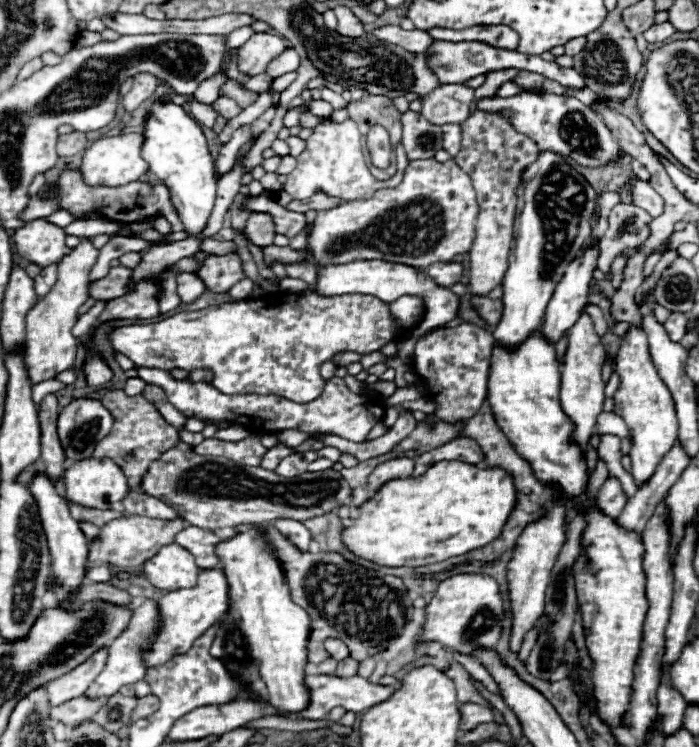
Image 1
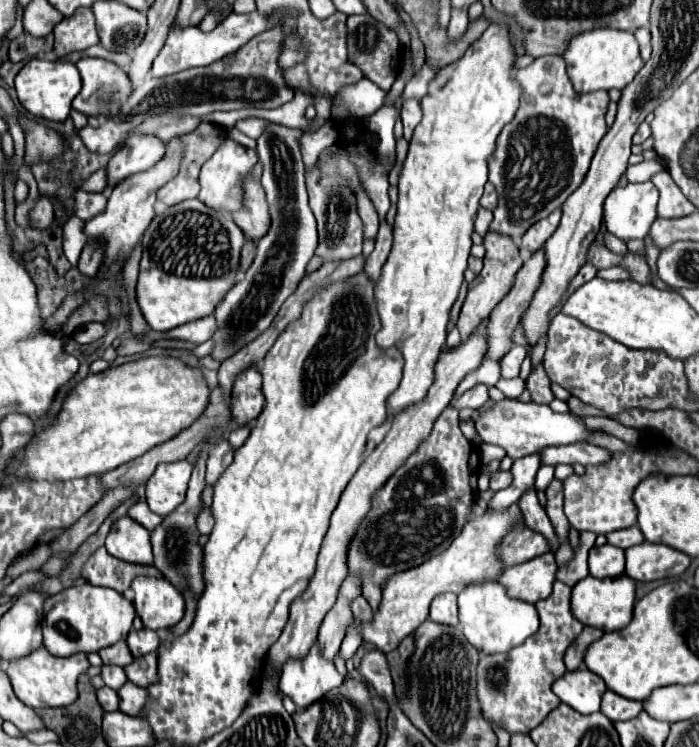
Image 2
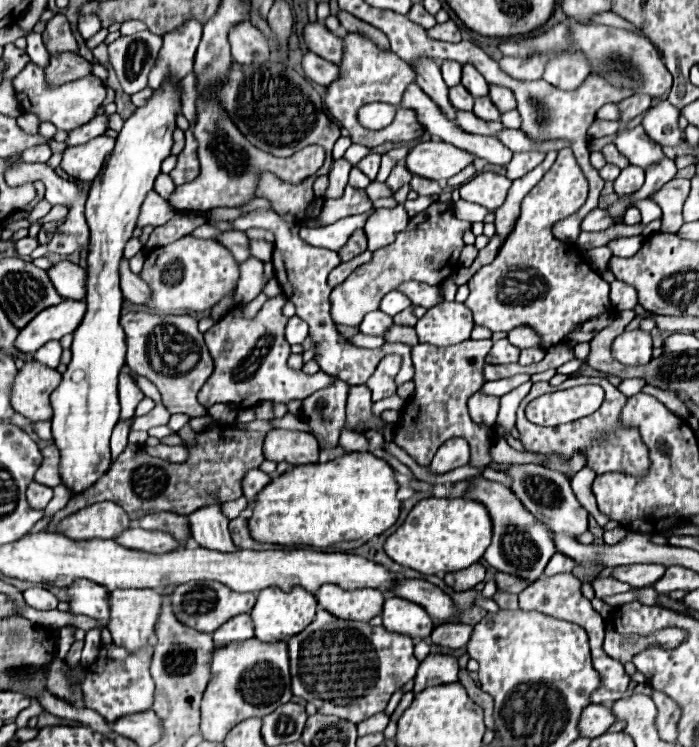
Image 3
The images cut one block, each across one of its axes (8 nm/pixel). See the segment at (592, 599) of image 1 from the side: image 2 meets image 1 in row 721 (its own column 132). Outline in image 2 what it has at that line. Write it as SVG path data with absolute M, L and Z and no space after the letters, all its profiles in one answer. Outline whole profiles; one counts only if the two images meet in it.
M92 584L72 586L50 596L44 604L44 646L54 656L98 652L106 646L112 646L114 642L124 640L132 628L134 616L134 604L112 588L96 588Z

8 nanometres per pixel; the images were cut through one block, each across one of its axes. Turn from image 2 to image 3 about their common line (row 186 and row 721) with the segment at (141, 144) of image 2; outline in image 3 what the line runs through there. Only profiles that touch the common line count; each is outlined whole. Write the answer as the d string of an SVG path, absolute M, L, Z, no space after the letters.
M104 644L98 652L98 658L92 666L84 670L84 706L90 710L96 710L106 722L114 722L120 716L144 712L152 708L152 696L154 696L154 684L150 678L150 662L152 662L154 648L146 646L136 652L128 652L126 648L120 648L116 644Z

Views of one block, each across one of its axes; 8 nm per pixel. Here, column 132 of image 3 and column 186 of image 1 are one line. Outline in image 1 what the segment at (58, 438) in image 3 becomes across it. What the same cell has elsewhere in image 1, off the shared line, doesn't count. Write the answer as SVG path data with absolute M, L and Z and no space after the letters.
M160 98L152 104L144 120L144 142L142 158L148 162L150 172L156 174L164 186L170 190L172 204L178 208L182 222L186 222L186 232L196 234L204 228L216 200L216 168L210 156L202 128L186 110L174 102L162 102Z

